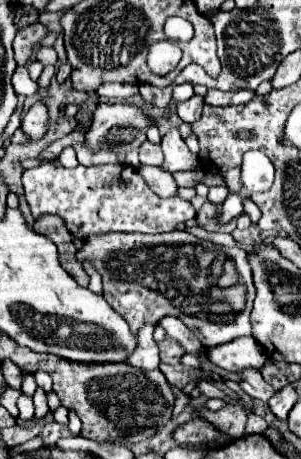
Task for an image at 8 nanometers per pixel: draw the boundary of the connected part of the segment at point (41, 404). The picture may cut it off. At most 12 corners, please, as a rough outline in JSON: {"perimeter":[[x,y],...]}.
{"perimeter":[[42,390],[34,394],[36,418],[48,414],[46,394]]}

